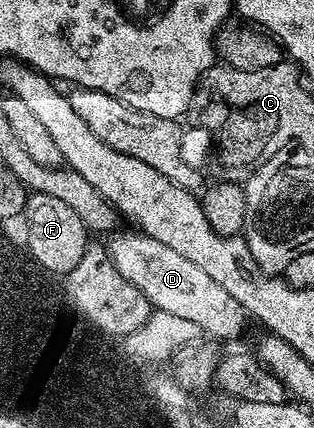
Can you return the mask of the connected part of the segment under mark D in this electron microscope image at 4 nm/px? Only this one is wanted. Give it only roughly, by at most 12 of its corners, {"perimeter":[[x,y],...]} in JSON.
{"perimeter":[[140,232],[107,242],[150,307],[210,339],[237,338],[241,305],[199,264]]}

